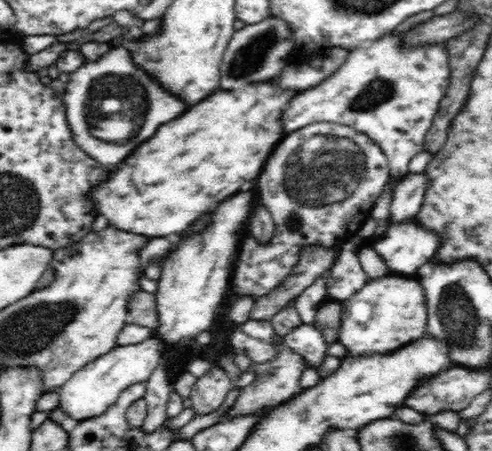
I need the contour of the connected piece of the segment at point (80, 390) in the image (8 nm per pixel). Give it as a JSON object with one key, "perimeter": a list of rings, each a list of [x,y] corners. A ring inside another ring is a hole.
{"perimeter":[[[148,337],[140,344],[130,346],[117,345],[111,352],[99,356],[75,372],[63,386],[59,387],[58,407],[78,422],[100,416],[112,404],[115,404],[120,392],[123,392],[125,388],[137,382],[145,383],[159,366],[160,357],[161,345],[156,338]]]}

